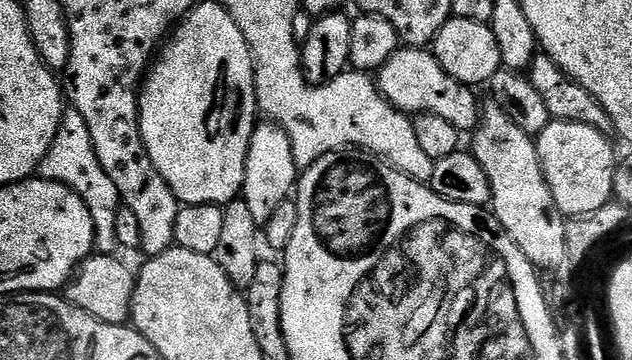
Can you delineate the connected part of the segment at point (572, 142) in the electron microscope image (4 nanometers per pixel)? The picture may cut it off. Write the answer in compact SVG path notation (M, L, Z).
M553 120L536 135L540 168L544 172L544 180L552 194L554 206L567 219L583 218L586 214L604 208L614 198L612 176L616 165L616 153L614 154L614 146L609 142L610 140L607 135L596 132L596 128L588 128L588 124Z

